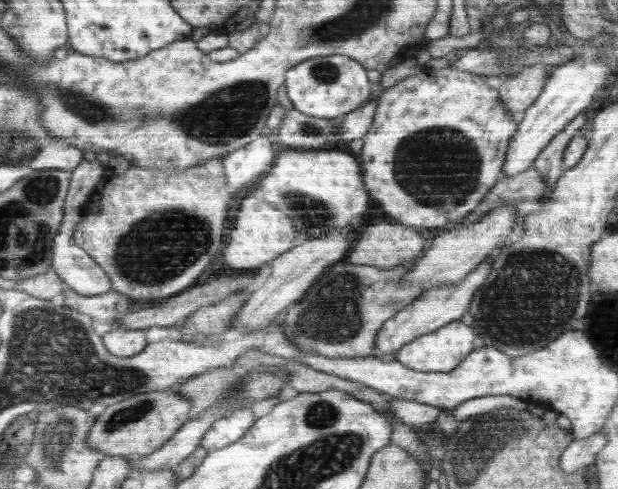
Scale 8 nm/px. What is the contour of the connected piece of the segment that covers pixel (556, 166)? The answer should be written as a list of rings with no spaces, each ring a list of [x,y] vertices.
[[[586,110],[575,117],[558,136],[554,136],[540,155],[536,157],[534,167],[542,179],[544,179],[544,191],[542,200],[548,200],[556,188],[556,181],[564,175],[563,157],[566,155],[568,144],[571,143],[575,135],[583,132],[582,126],[586,123]]]

